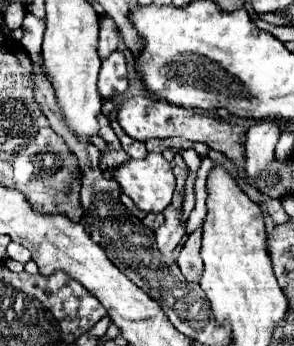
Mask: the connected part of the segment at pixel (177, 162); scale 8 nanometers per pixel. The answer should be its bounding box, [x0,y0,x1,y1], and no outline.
[172,153,188,195]

